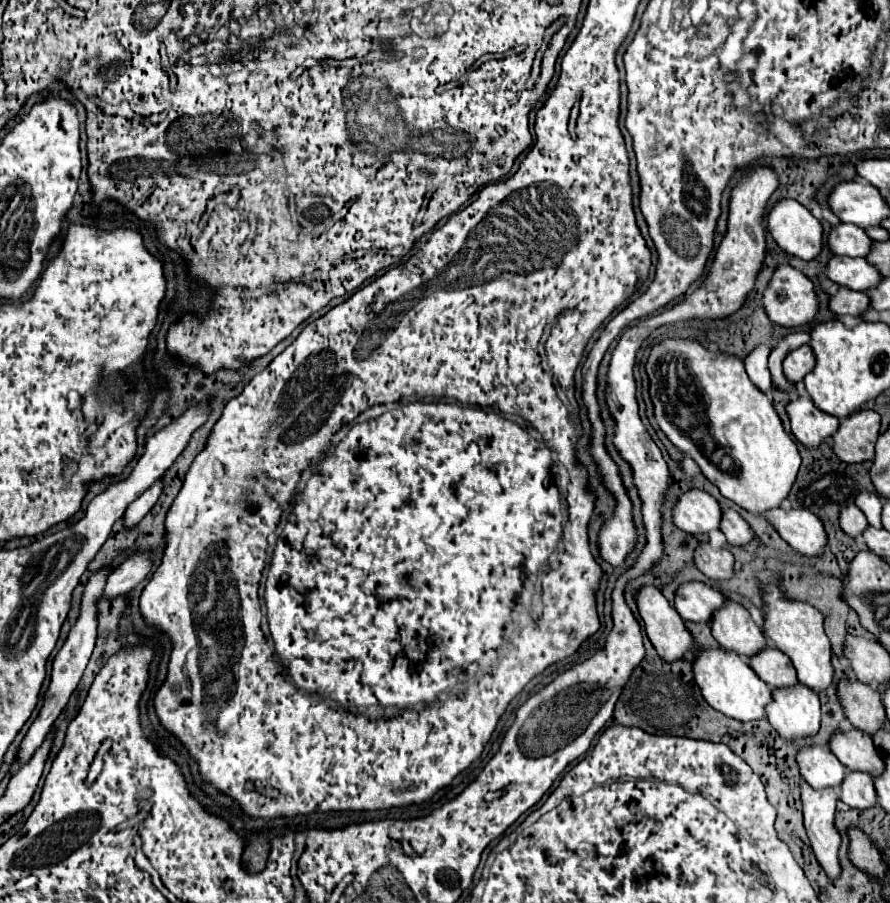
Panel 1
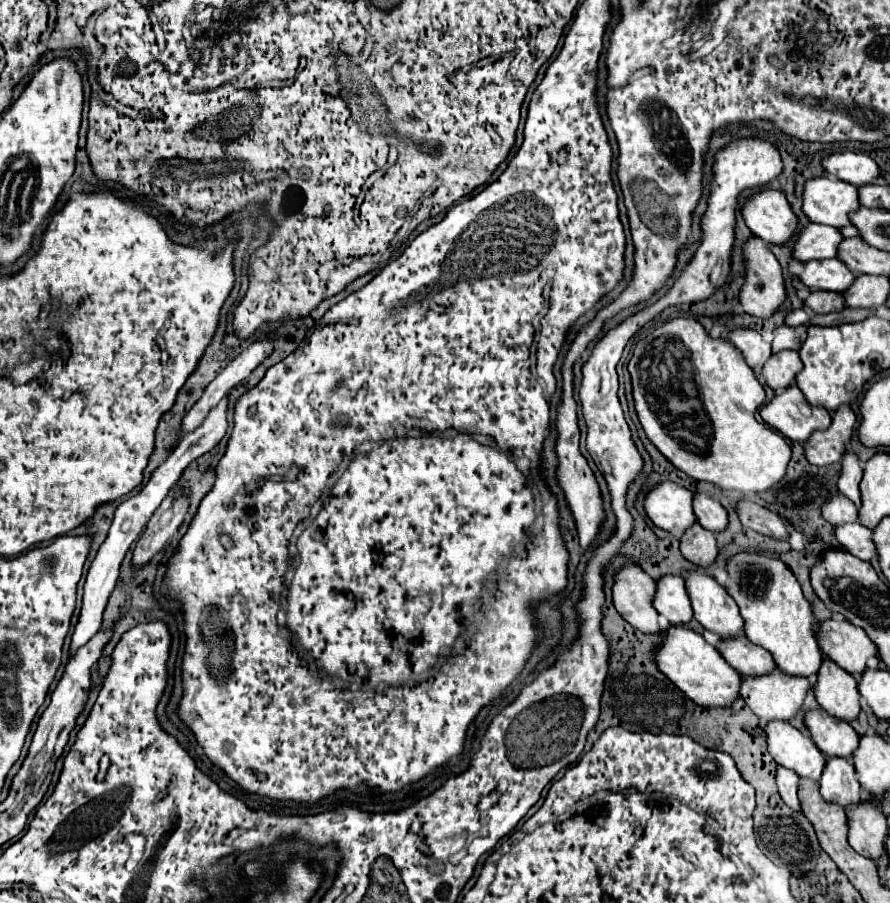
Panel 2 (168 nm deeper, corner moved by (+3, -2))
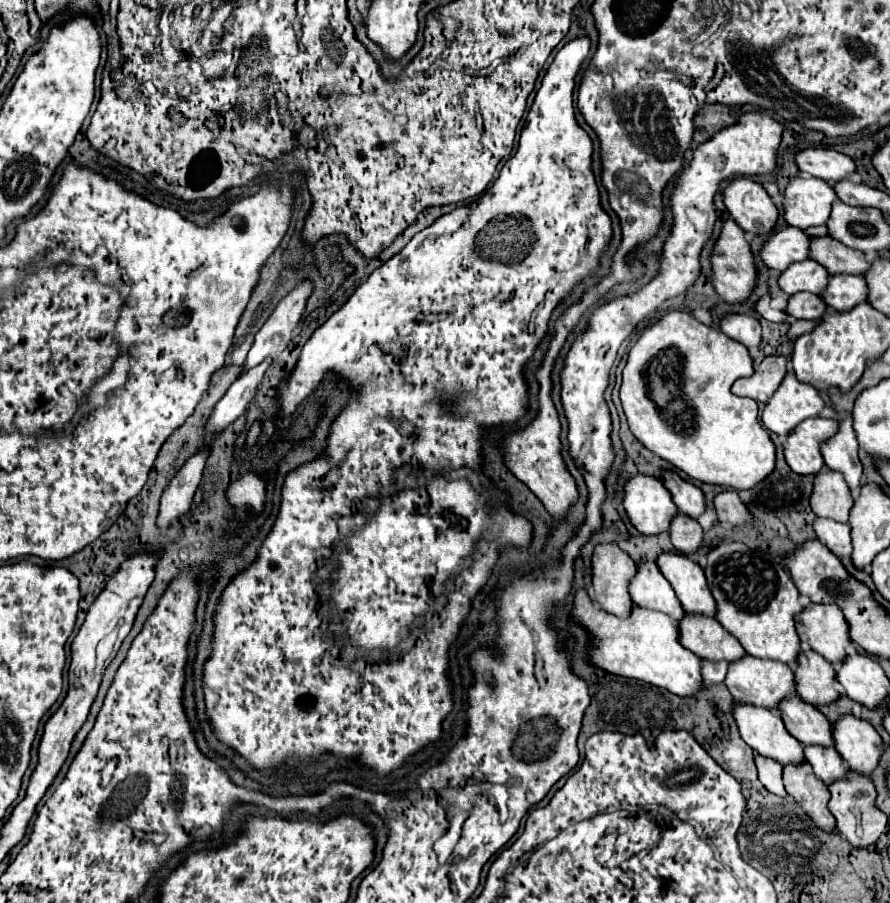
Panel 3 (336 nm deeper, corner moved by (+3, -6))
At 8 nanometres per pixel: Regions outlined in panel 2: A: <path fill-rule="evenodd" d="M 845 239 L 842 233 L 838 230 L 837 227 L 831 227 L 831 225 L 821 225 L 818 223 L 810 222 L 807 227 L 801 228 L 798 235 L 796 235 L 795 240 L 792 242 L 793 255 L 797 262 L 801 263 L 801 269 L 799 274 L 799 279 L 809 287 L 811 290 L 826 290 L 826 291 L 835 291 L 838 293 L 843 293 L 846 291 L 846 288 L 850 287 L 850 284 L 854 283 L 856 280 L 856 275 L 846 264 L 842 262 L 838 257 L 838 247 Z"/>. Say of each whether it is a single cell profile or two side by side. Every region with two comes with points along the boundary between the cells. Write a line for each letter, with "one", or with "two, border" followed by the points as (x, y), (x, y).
A: two, border (836, 258), (813, 259), (801, 263)

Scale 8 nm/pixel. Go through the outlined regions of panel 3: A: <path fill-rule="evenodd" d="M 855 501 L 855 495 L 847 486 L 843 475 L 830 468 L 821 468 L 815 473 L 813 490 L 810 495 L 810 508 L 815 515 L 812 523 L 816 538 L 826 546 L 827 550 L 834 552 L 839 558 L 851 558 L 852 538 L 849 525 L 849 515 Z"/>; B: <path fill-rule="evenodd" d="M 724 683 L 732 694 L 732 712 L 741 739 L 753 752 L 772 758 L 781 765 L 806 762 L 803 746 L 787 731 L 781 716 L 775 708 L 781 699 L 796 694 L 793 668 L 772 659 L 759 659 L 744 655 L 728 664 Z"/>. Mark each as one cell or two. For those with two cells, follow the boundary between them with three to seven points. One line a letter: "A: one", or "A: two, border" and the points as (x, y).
A: two, border (815, 518), (820, 516), (848, 523)
B: two, border (733, 699), (754, 705), (774, 710)

